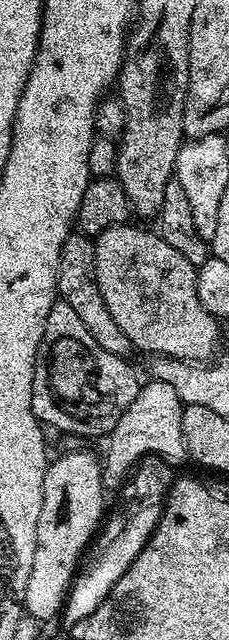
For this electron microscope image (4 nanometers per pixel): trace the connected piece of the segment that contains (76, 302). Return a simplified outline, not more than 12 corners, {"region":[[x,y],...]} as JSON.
{"region":[[69,233],[57,295],[103,350],[128,357],[95,278],[93,240]]}

